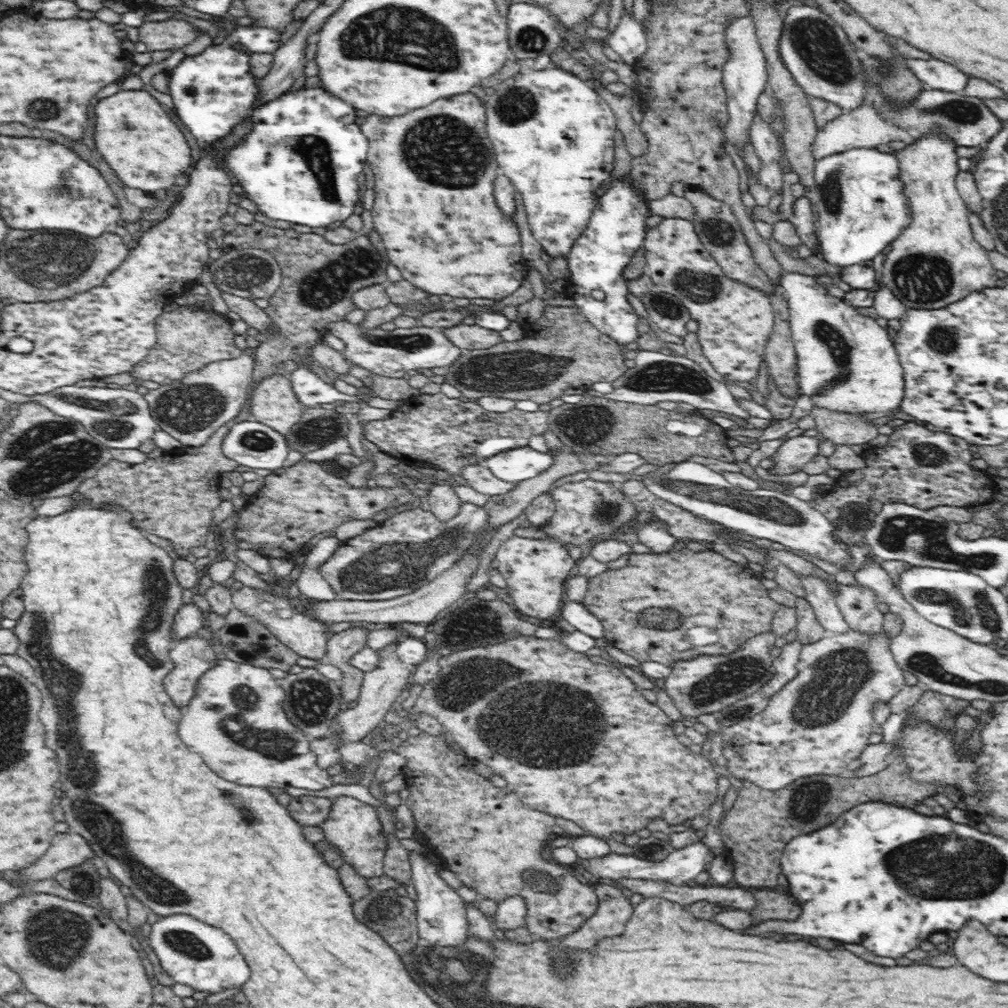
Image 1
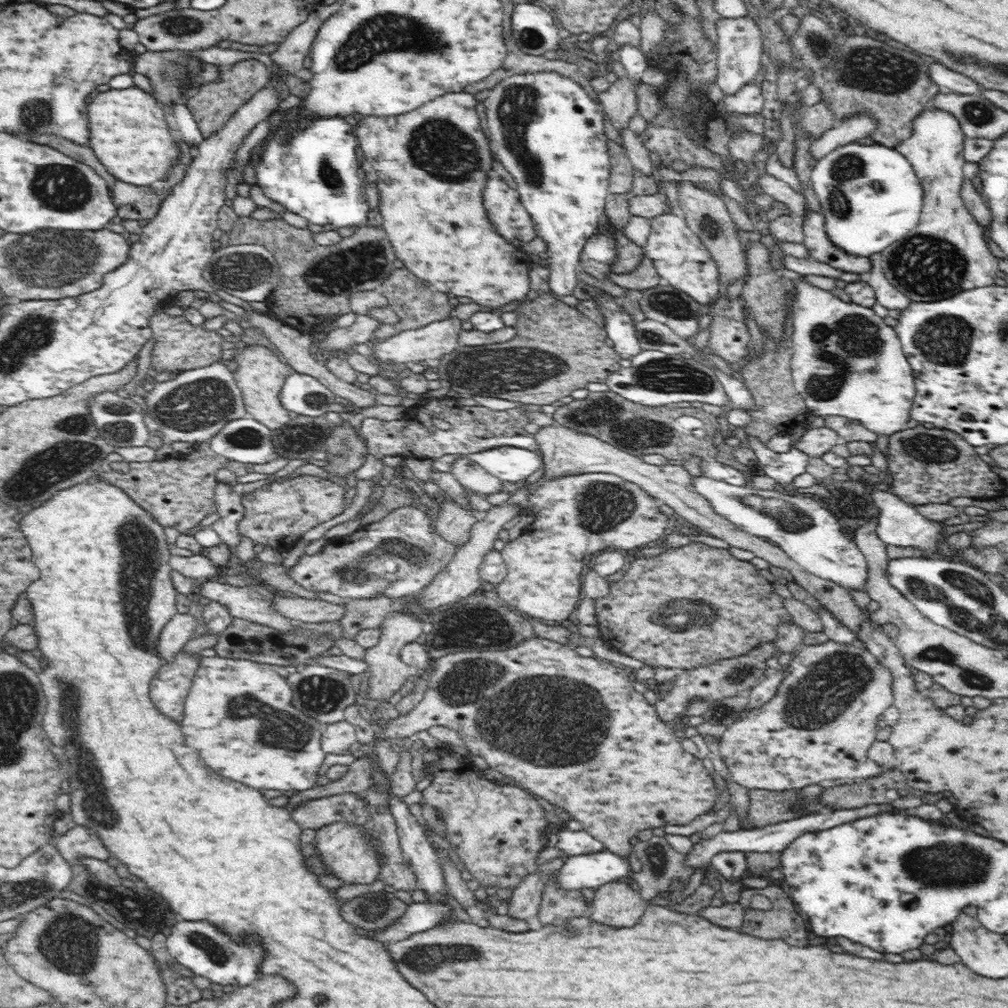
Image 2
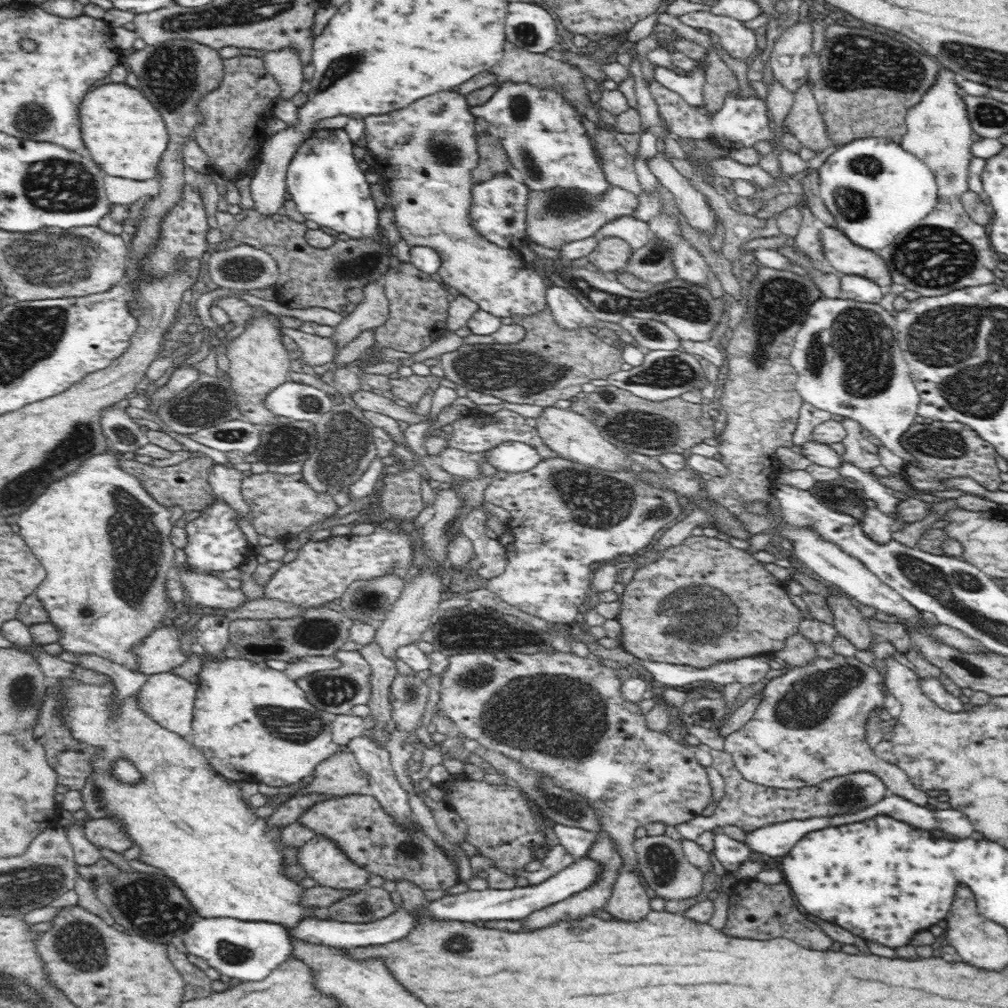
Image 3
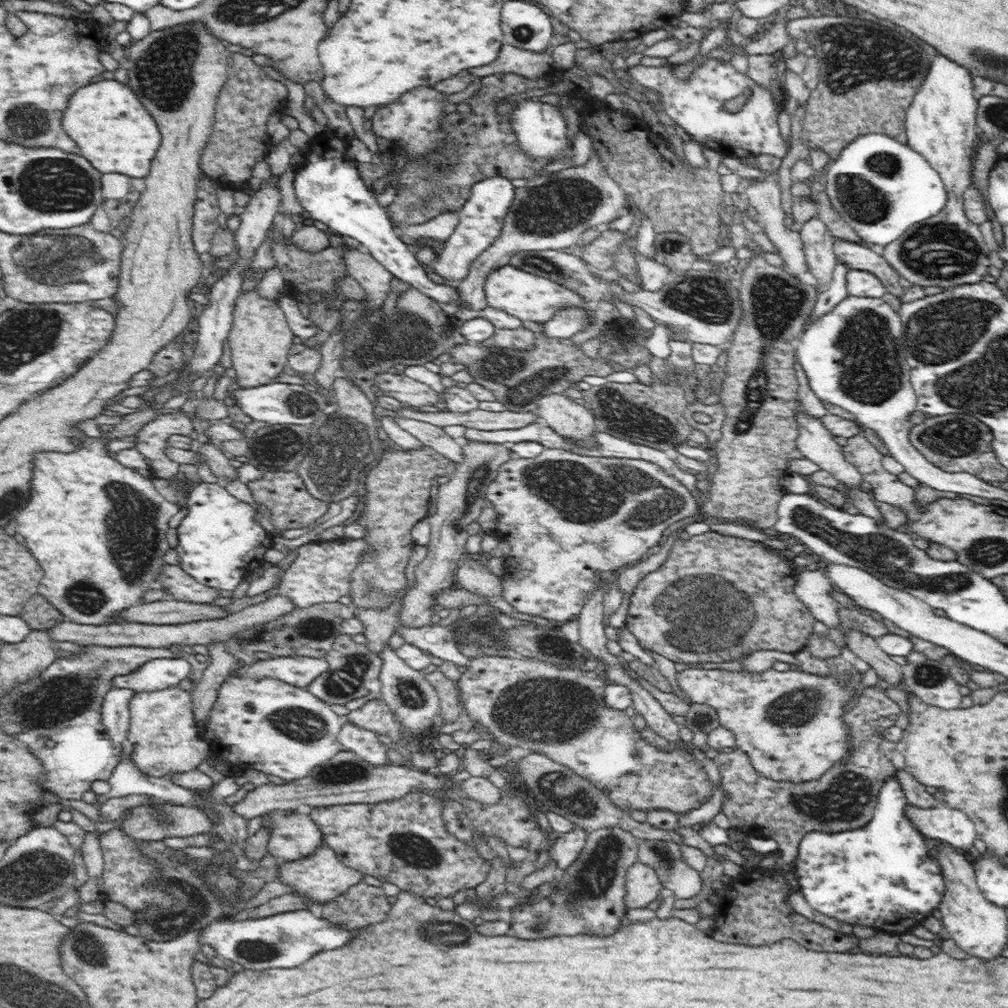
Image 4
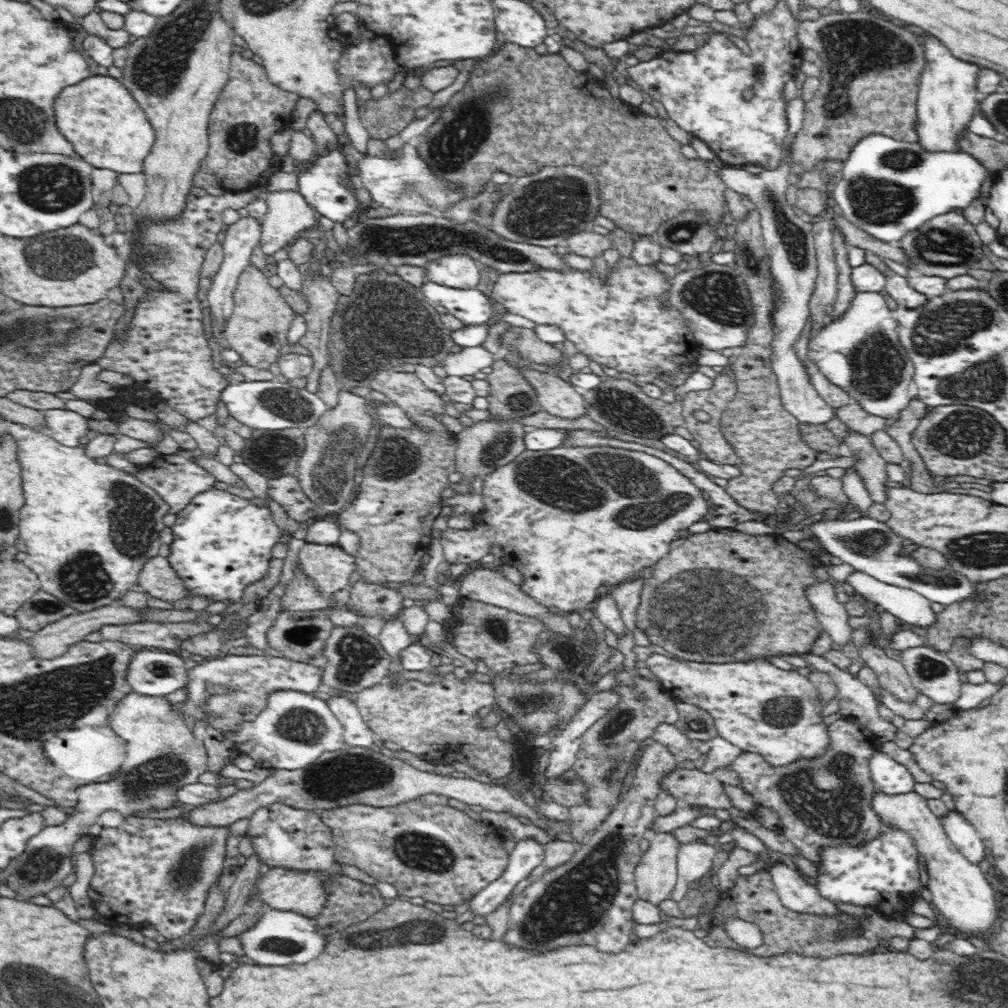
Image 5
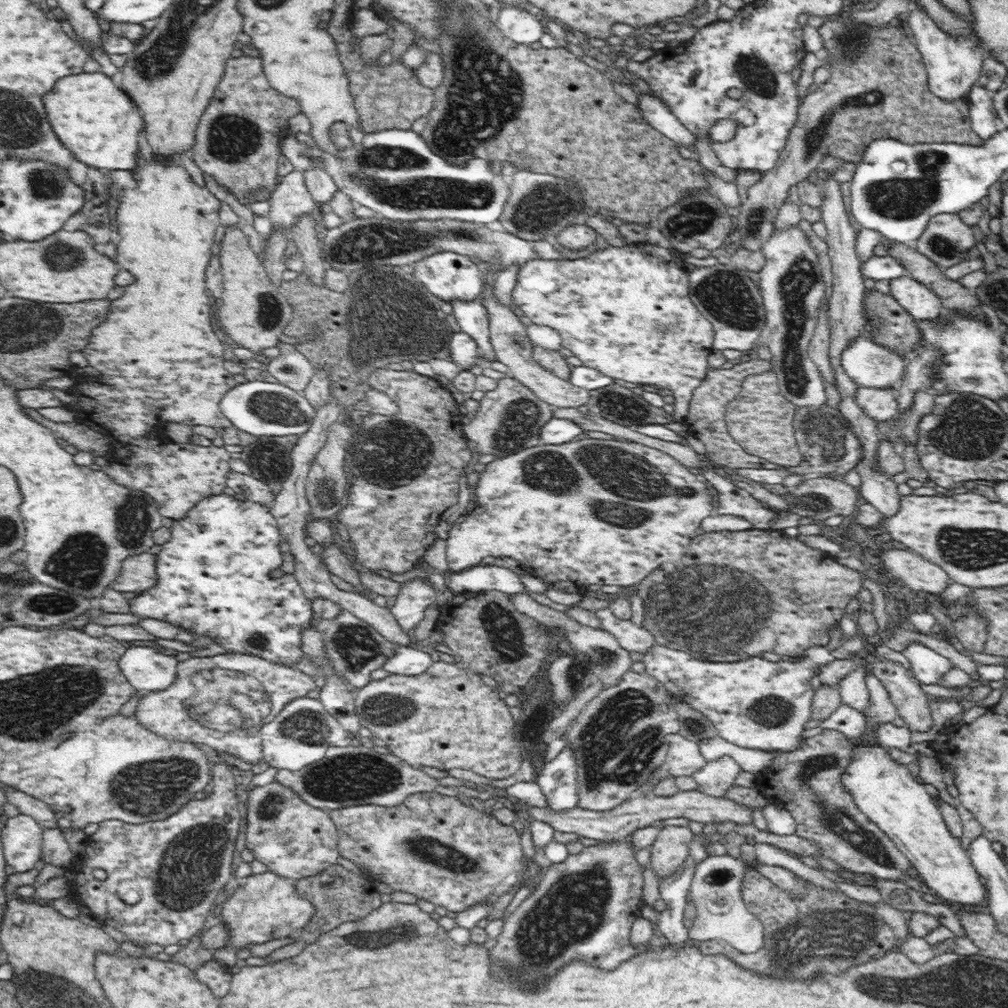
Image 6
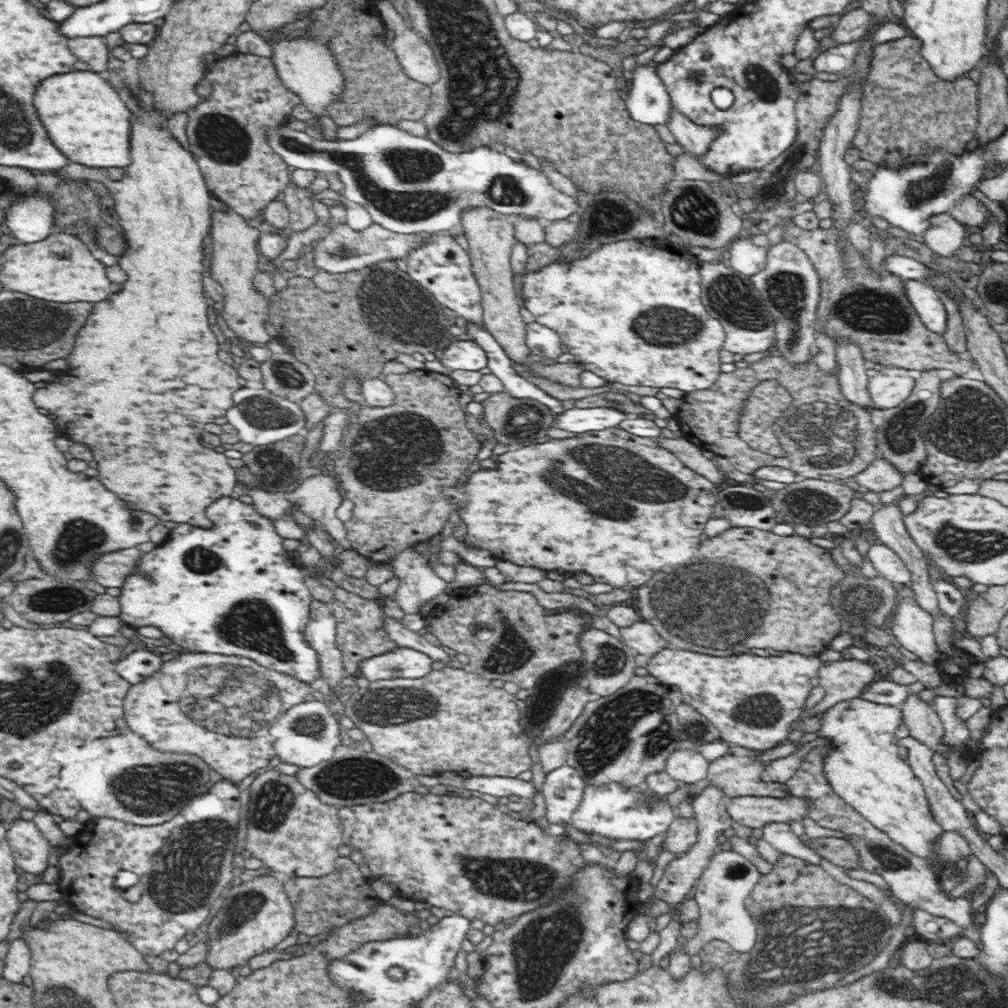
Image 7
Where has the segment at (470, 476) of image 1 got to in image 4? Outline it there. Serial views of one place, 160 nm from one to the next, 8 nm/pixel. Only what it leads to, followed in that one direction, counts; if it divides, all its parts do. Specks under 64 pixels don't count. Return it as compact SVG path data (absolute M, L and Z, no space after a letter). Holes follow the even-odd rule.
M392 417L402 430L406 430L406 432L415 436L424 446L437 449L438 454L454 461L456 466L462 463L464 453L461 447L461 441L451 438L444 432L442 427L412 418Z

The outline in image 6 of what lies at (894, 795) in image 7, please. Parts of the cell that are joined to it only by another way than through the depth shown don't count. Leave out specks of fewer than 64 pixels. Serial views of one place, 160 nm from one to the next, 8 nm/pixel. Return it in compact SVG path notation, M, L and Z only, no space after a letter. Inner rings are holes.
M872 672L867 673L866 687L870 695L868 706L865 710L865 731L860 742L853 744L854 756L852 762L846 765L845 771L842 772L841 783L850 793L851 799L856 806L869 818L874 824L880 827L898 847L898 850L904 853L904 856L911 862L913 870L918 873L923 882L931 888L931 892L946 903L953 904L956 902L957 907L967 908L965 904L983 904L986 905L986 888L980 882L979 872L974 868L968 852L962 849L960 839L956 838L944 822L944 817L940 813L936 804L933 803L933 797L928 794L924 788L924 782L916 781L908 766L897 764L890 755L889 750L878 743L874 726L884 723L892 723L897 716L896 705L892 702L889 692Z

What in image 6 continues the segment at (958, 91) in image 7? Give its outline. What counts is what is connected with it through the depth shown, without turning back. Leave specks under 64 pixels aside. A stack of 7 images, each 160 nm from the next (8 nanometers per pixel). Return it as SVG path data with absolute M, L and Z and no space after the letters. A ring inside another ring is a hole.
M900 32L892 34L890 38L888 40L882 38L882 42L874 38L874 44L878 44L876 48L882 46L880 52L872 46L872 40L864 46L850 46L848 44L844 54L842 54L844 44L832 44L832 48L828 46L826 67L831 73L830 80L820 83L814 92L806 94L801 100L796 124L791 129L787 144L781 150L776 164L763 173L757 183L747 189L747 198L738 206L738 229L736 232L738 233L740 247L755 251L768 241L770 234L772 234L776 215L786 198L788 198L788 190L797 182L808 178L810 172L820 164L820 160L826 154L840 156L846 162L858 163L862 158L864 148L870 145L872 141L881 139L902 140L902 143L910 145L942 142L970 146L980 146L982 144L983 141L972 129L969 99L962 97L946 101L936 97L928 89L927 68L922 62L921 53L916 46L910 43L910 38L902 36ZM890 38L898 38L900 44L898 46L892 44Z

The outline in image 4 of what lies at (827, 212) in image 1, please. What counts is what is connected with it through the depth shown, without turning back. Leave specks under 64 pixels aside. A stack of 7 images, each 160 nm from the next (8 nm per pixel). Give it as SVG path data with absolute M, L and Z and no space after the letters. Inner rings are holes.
M881 133L860 136L843 148L838 158L831 160L824 191L861 242L878 249L900 238L914 222L936 216L948 202L940 173L913 148Z

